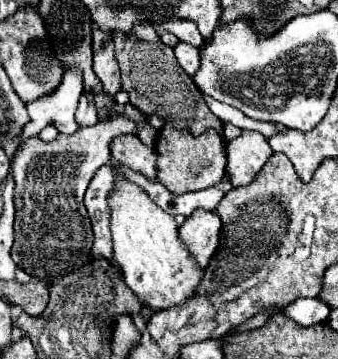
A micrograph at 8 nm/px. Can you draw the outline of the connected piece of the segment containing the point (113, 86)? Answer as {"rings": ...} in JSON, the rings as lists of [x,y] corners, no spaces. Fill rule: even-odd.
{"rings":[[[93,32],[93,72],[111,98],[121,90],[119,64],[113,54],[113,40],[109,32]]]}

